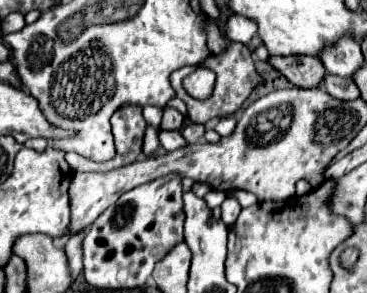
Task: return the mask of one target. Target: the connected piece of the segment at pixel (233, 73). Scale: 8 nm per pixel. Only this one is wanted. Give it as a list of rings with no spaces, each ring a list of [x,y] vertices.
[[[229,43],[227,51],[221,53],[221,55],[213,55],[205,61],[205,65],[215,71],[217,79],[215,79],[215,87],[213,87],[213,93],[209,99],[205,101],[199,101],[199,99],[193,99],[185,89],[183,89],[183,79],[193,71],[193,67],[181,67],[177,69],[173,75],[171,75],[171,83],[173,83],[173,89],[177,91],[177,97],[181,101],[185,101],[187,111],[189,111],[189,119],[193,123],[207,123],[209,119],[215,119],[215,117],[227,117],[227,115],[233,115],[241,103],[249,97],[249,93],[255,89],[257,83],[261,83],[261,77],[257,75],[255,71],[255,65],[253,65],[253,59],[251,59],[251,51],[247,45],[243,43]]]

